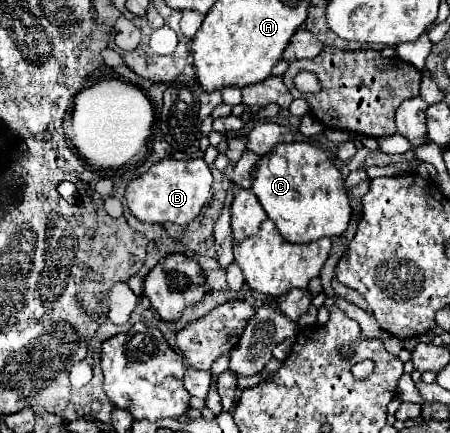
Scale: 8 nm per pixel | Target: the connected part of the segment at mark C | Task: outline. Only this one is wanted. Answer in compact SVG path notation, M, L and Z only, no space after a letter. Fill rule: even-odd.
M293 142L293 144L279 144L273 148L271 154L265 154L253 172L253 186L251 190L259 198L263 210L267 216L275 222L277 230L287 242L293 244L307 244L315 242L319 238L333 238L341 236L351 220L351 206L347 198L347 188L341 178L341 172L337 166L327 158L327 154L321 148L314 146L309 142Z

